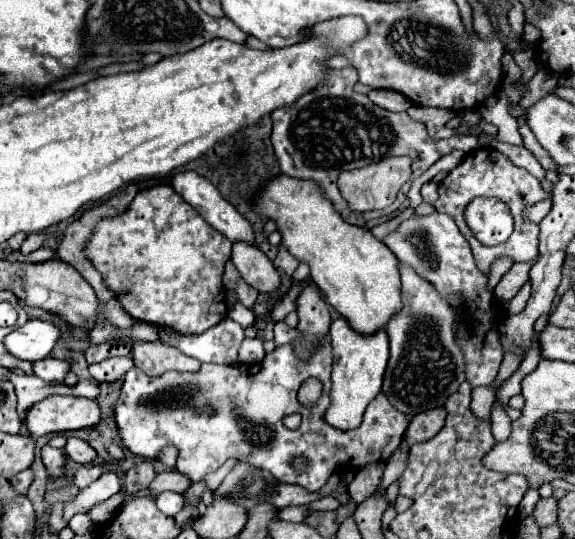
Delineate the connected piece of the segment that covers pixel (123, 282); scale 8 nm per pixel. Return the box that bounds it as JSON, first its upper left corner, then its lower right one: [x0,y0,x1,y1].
[85,185,231,335]

